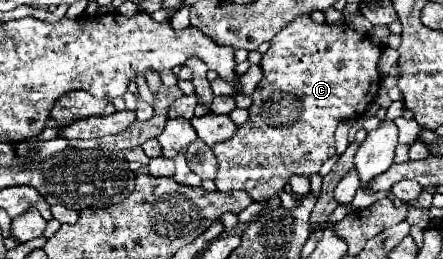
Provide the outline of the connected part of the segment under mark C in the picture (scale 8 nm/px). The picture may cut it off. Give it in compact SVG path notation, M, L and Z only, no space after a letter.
M298 17L278 31L270 49L262 55L264 77L252 95L250 119L238 127L234 137L214 145L218 159L218 175L214 179L218 191L244 189L254 201L268 201L278 195L292 175L312 177L322 163L334 155L334 131L338 123L358 119L380 89L380 73L376 69L382 47L374 45L368 35L352 29L348 23L316 25L310 17Z

